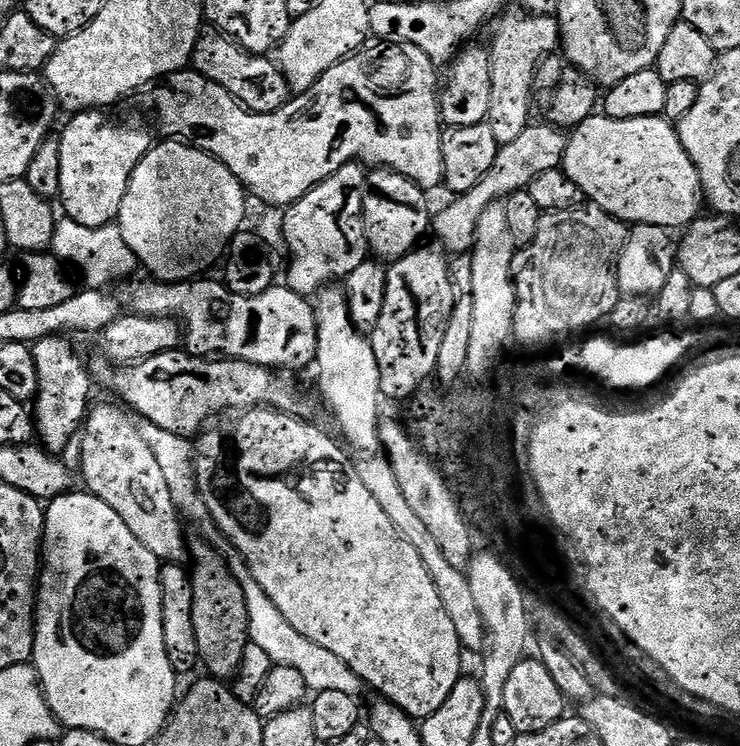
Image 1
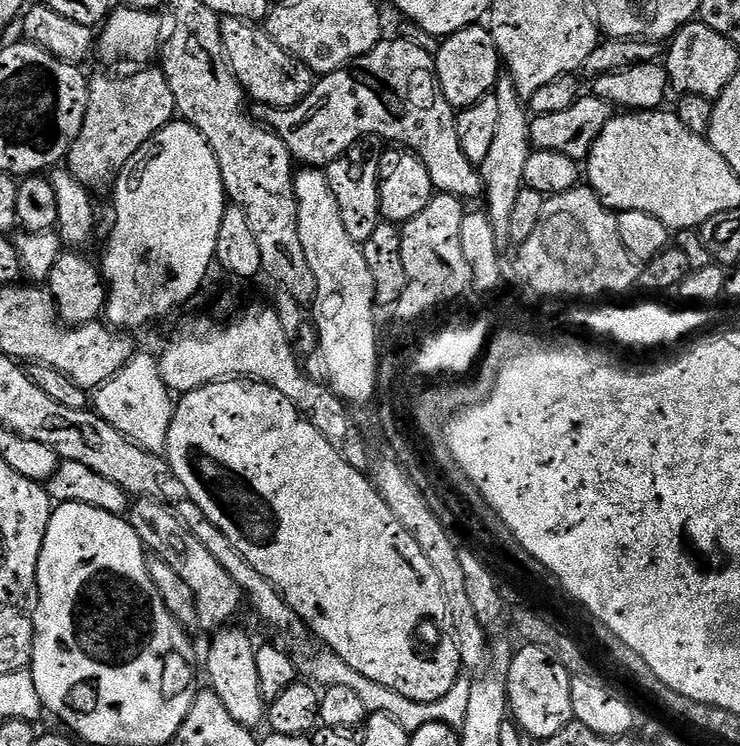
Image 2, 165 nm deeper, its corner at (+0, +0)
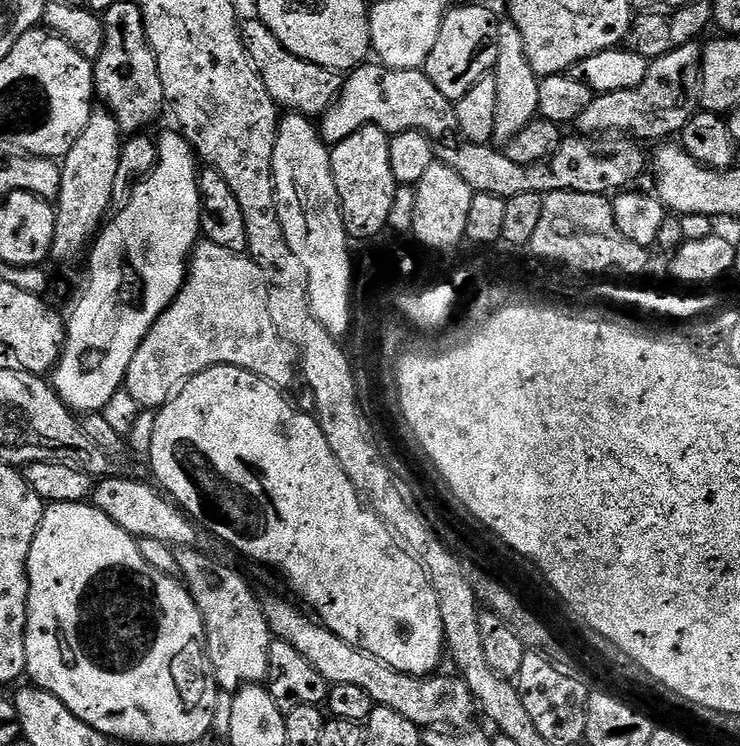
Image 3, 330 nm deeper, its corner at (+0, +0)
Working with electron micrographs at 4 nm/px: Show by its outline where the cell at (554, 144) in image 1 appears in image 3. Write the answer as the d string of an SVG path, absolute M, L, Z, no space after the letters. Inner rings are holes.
M699 43L670 50L670 54L649 63L642 86L634 86L634 90L614 90L610 94L593 95L590 106L586 106L586 110L582 110L574 121L575 131L585 136L623 134L640 142L664 142L683 132L686 122L690 122L700 108L701 51Z

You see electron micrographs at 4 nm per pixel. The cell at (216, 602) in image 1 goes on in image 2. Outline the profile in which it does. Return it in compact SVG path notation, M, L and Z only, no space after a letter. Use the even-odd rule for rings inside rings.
M225 626L211 637L212 645L208 648L208 680L211 691L222 698L222 706L230 710L230 718L242 726L255 729L256 724L263 725L266 720L266 705L262 690L258 686L256 669L257 645L237 626Z

